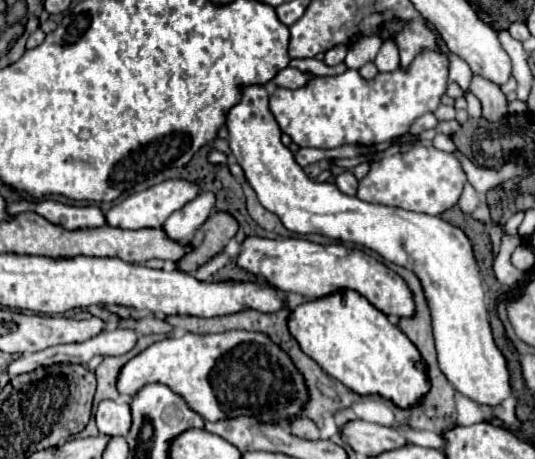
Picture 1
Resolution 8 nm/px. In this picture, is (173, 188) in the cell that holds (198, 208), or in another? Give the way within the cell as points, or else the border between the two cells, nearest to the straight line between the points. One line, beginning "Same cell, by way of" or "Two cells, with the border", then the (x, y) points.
Two cells, with the border (163, 226), (173, 213), (189, 204), (189, 201), (195, 199), (200, 192)

